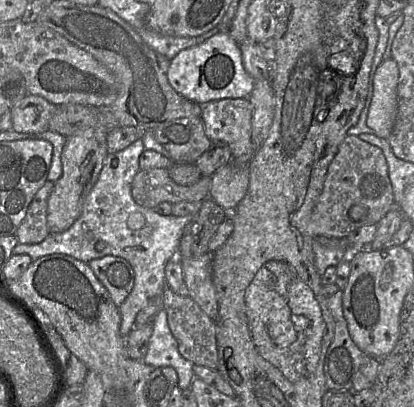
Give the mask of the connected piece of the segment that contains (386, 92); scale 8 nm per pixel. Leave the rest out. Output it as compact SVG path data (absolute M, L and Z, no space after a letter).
M392 58L383 60L374 74L366 125L380 138L387 139L394 127L398 108L398 79L398 65Z

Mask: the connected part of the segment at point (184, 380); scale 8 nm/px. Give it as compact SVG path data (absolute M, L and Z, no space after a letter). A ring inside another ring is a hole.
M164 309L157 314L152 326L153 333L143 362L156 368L173 367L178 373L178 386L182 390L189 389L196 377L193 371L195 364L179 352L177 340L170 330Z

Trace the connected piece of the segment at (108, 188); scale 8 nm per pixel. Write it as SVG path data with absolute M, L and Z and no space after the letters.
M140 138L121 151L113 154L108 153L99 178L83 204L82 213L73 225L64 232L49 234L47 238L37 244L21 244L18 242L12 251L14 255L29 255L33 261L51 254L68 255L85 263L107 255L117 256L127 260L134 270L134 287L119 307L121 315L120 333L125 338L134 328L135 319L139 311L148 306L152 298L163 295L166 282L166 264L177 257L183 230L195 217L194 215L182 217L173 215L163 216L154 209L142 207L135 202L131 193L132 182L140 170L139 158L144 150L143 141Z

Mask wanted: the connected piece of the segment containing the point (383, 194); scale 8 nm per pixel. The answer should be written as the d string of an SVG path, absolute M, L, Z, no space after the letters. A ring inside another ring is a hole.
M346 136L331 161L323 191L312 213L308 233L316 237L346 239L352 232L378 222L395 206L392 184L386 159L378 147L362 141L357 136Z

